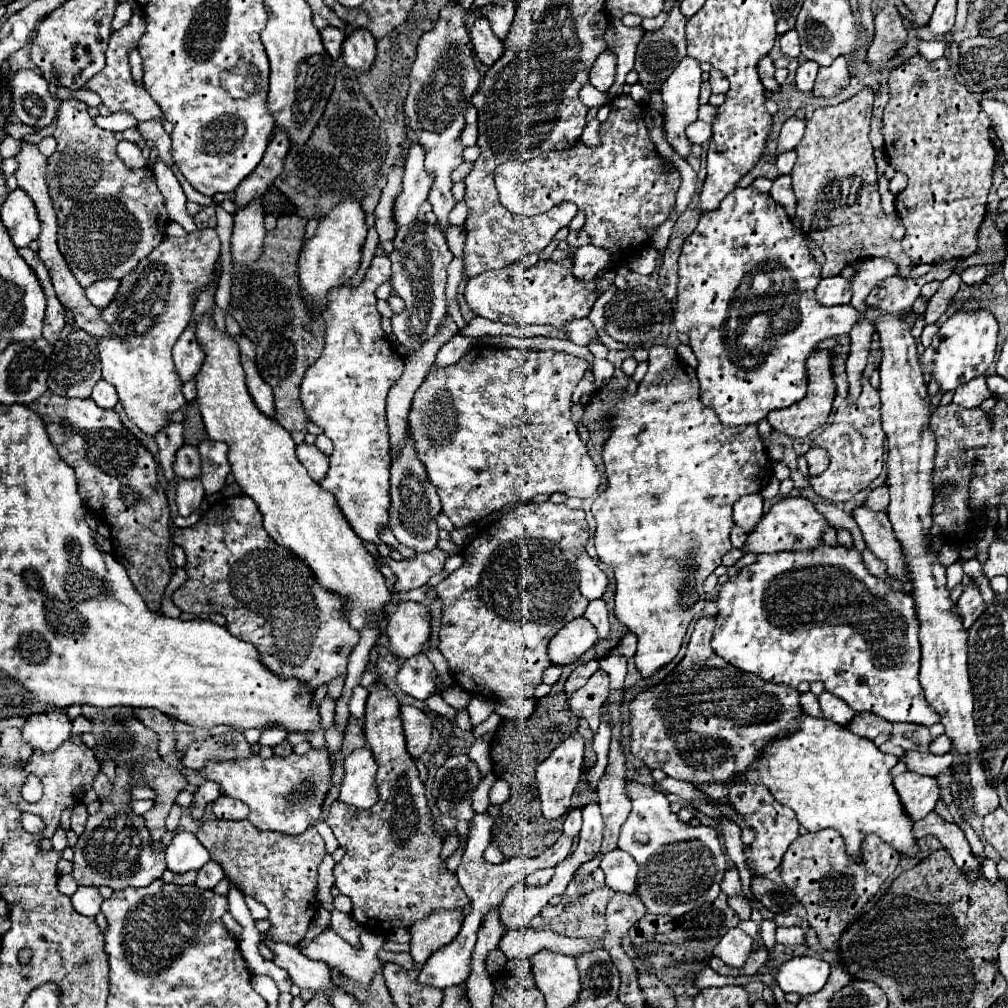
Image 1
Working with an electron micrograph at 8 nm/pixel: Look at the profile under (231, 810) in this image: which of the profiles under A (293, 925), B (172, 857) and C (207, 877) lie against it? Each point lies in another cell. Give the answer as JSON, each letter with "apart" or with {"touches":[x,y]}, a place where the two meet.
{"A":{"touches":[231,819]},"B":"apart","C":"apart"}

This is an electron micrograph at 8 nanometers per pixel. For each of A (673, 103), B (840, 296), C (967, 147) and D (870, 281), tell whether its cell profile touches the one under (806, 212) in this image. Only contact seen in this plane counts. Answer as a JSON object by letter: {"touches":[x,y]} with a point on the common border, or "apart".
{"A":"apart","B":{"touches":[830,275]},"C":{"touches":[901,240]},"D":{"touches":[883,259]}}

